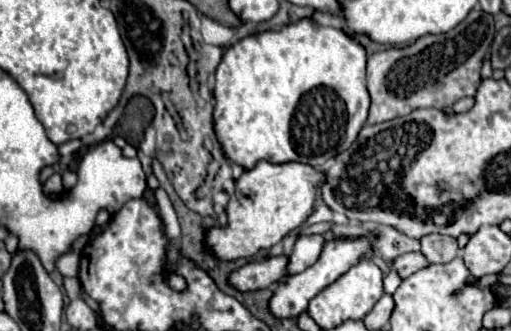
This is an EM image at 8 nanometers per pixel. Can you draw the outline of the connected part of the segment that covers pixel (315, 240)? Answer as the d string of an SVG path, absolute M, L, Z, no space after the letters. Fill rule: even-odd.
M301 235L293 245L285 273L297 275L297 273L305 271L309 265L313 265L313 261L317 261L317 257L321 255L323 241L325 239L321 235Z

